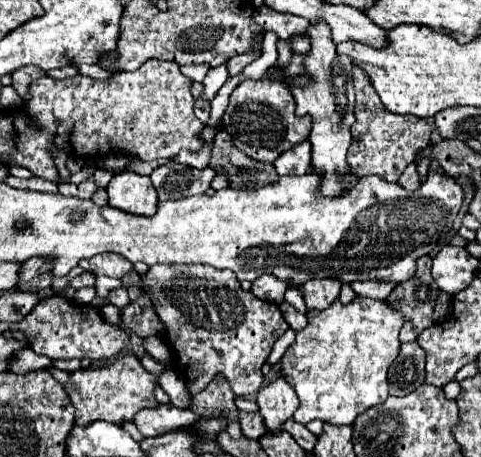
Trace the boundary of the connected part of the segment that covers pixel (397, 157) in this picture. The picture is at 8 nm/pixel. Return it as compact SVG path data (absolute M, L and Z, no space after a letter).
M354 66L354 90L356 90L356 108L354 108L356 122L352 124L352 146L348 150L348 168L356 176L376 174L388 182L398 182L404 168L416 160L416 154L420 154L424 148L430 146L434 126L428 120L412 114L402 116L388 112L380 102L380 98L376 96L376 90L372 88L368 74L358 66Z

